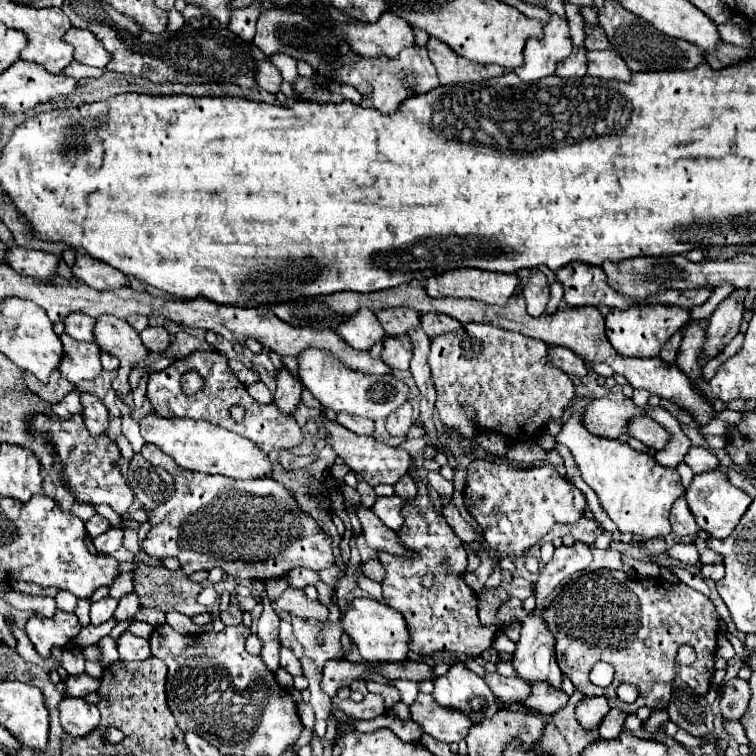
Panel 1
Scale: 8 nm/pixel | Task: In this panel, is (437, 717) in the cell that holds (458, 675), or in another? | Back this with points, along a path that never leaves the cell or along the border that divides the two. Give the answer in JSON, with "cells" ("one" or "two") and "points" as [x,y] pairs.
{"cells":"two","points":[[432,694],[432,697],[443,708],[455,709],[464,713],[473,724]]}

